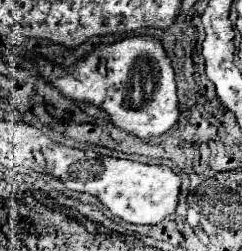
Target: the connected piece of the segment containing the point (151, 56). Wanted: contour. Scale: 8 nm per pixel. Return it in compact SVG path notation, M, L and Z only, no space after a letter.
M132 36L116 44L96 46L96 50L90 56L78 60L78 64L72 70L52 70L52 74L42 74L42 80L74 102L88 102L92 106L98 106L108 114L110 122L116 128L132 134L134 138L152 138L168 132L176 124L180 114L176 100L174 70L162 44L150 36Z

